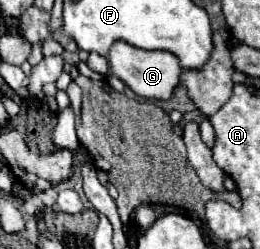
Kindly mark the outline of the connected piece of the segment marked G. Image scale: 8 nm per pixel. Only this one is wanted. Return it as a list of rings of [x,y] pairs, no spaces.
[[[119,41],[115,43],[115,47],[111,47],[107,59],[109,59],[111,71],[139,97],[169,101],[175,93],[175,87],[179,85],[179,75],[181,75],[179,59],[175,59],[175,55],[171,55],[169,51],[143,51],[143,49],[131,47],[129,43]]]

